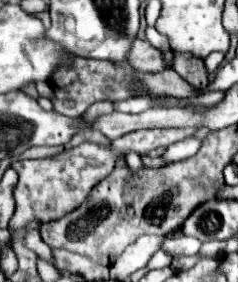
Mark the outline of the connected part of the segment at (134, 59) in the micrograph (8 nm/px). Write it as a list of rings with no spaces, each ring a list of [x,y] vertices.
[[[136,40],[132,44],[130,50],[130,64],[138,70],[138,72],[162,72],[162,70],[170,70],[172,66],[166,66],[160,50],[156,50],[154,46],[150,46],[146,40]]]

